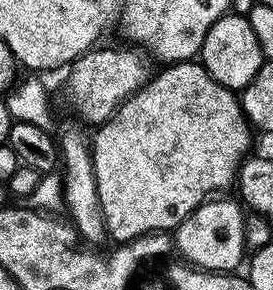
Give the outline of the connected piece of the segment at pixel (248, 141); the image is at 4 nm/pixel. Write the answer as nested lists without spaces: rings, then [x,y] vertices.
[[[200,61],[175,62],[162,70],[165,71],[158,78],[157,75],[150,77],[141,90],[126,99],[105,123],[96,127],[97,135],[91,138],[98,203],[108,237],[117,244],[134,242],[147,234],[176,231],[177,225],[205,201],[218,192],[228,191],[225,189],[232,182],[234,185],[255,137],[245,118],[240,97],[216,82]]]

